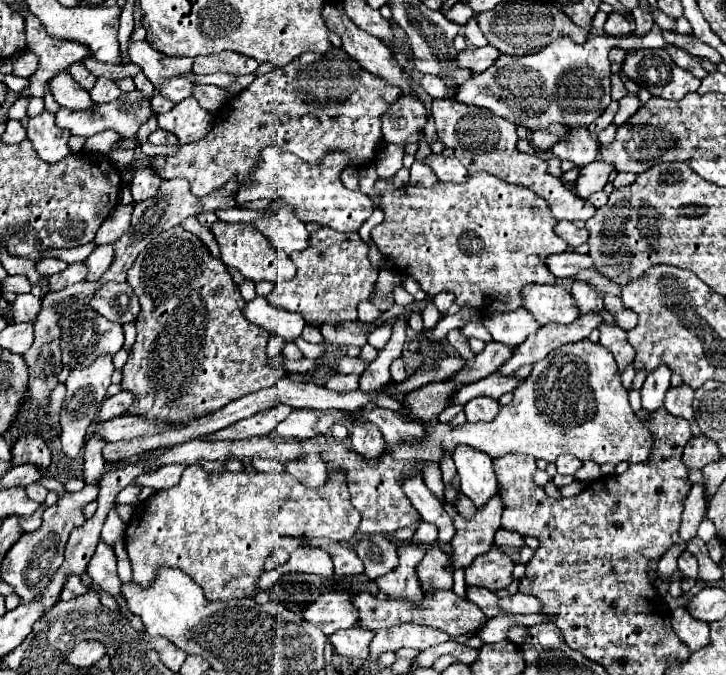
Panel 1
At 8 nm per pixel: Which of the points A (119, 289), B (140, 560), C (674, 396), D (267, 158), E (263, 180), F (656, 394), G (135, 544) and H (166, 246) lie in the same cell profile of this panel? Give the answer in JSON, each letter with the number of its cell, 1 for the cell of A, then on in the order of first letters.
{"A":1,"B":2,"C":3,"D":4,"E":4,"F":5,"G":2,"H":6}

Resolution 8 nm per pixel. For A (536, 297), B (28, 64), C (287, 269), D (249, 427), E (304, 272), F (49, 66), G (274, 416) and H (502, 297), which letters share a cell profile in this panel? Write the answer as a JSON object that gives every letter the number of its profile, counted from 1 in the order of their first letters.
{"A":1,"B":2,"C":3,"D":4,"E":5,"F":6,"G":4,"H":7}

